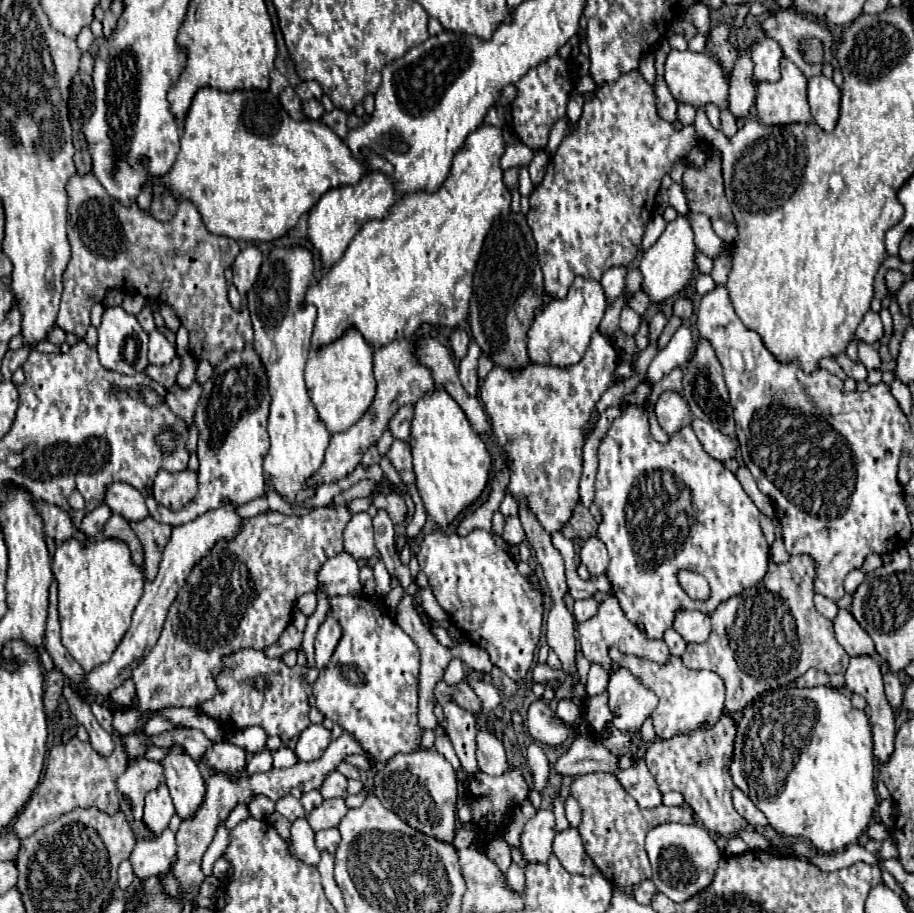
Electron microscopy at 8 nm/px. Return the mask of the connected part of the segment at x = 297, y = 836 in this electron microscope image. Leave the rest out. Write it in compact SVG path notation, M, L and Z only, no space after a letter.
M298 818L296 822L292 822L288 850L294 858L302 860L304 864L316 866L320 862L320 852L315 844L315 833L312 832L306 818Z

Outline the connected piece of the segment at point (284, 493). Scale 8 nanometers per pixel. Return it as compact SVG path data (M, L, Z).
M290 246L290 248L272 248L270 254L264 258L260 276L252 290L248 292L248 310L254 326L254 350L262 360L268 376L268 390L270 390L270 416L268 416L268 434L270 434L270 450L264 458L264 472L270 476L276 492L288 502L304 502L308 496L314 494L314 488L306 486L308 476L312 476L322 460L324 452L330 442L330 432L326 430L324 422L320 420L306 384L304 384L304 366L310 352L310 338L316 320L316 308L306 304L306 290L314 282L314 254L304 246Z

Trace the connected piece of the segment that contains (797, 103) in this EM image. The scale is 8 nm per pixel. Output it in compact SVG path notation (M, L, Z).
M784 58L782 64L782 78L778 82L760 82L758 84L758 96L756 96L756 110L758 118L766 126L778 126L778 124L794 124L794 122L810 122L810 106L806 100L806 76L794 66L788 58Z

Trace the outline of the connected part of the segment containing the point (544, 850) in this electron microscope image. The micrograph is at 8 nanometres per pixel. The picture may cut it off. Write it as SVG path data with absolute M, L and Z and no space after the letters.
M538 810L534 818L528 820L522 832L522 856L526 862L532 860L548 860L552 854L552 840L556 820L552 810Z

